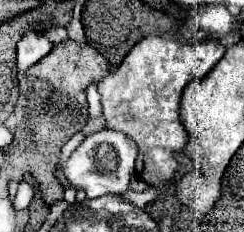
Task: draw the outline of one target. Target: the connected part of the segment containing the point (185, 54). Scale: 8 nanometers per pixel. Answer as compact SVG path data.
M147 36L125 55L125 59L115 69L115 73L111 73L103 81L99 81L101 105L103 105L103 115L105 115L107 127L127 133L139 147L139 157L137 157L139 179L147 181L149 185L163 185L169 179L173 179L175 169L177 169L177 161L175 161L173 153L183 151L189 141L189 135L179 121L181 91L189 81L205 77L215 67L215 63L223 57L223 53L225 53L225 47L217 41L207 41L207 43L199 43L199 45L179 45L171 39L163 39L161 36Z

